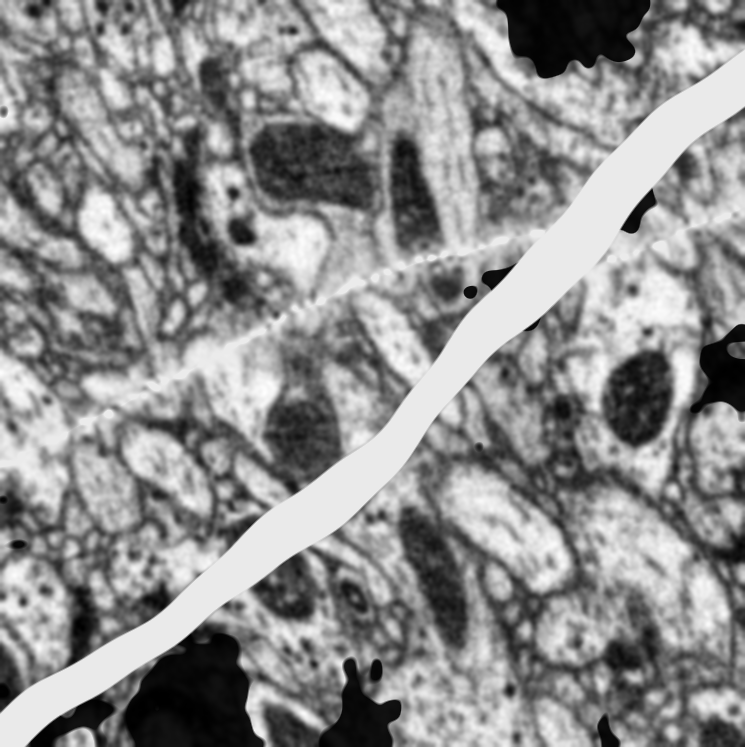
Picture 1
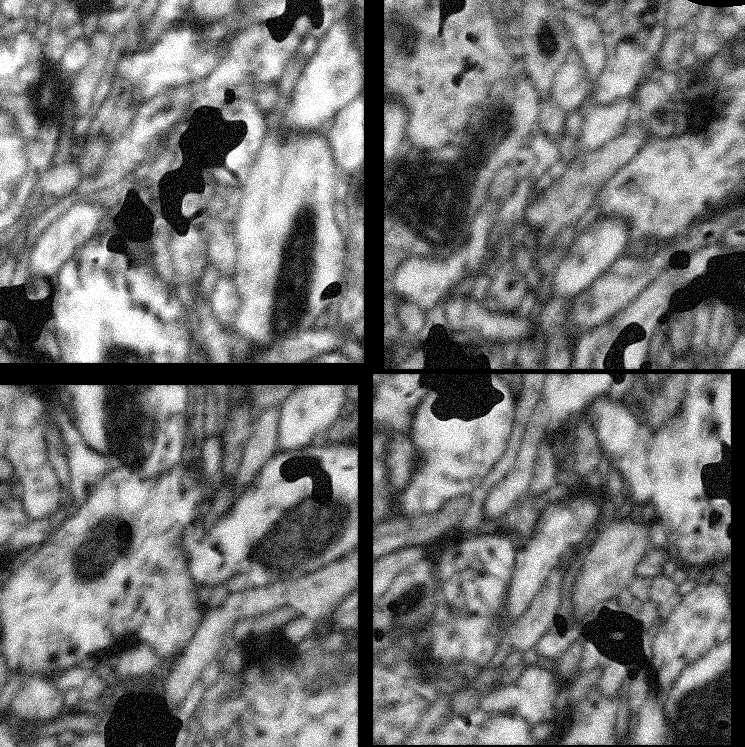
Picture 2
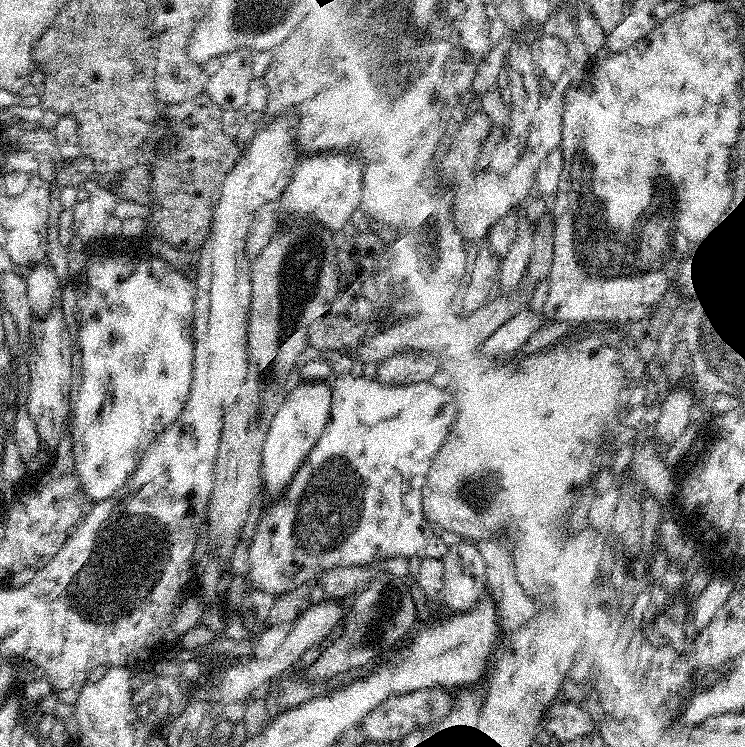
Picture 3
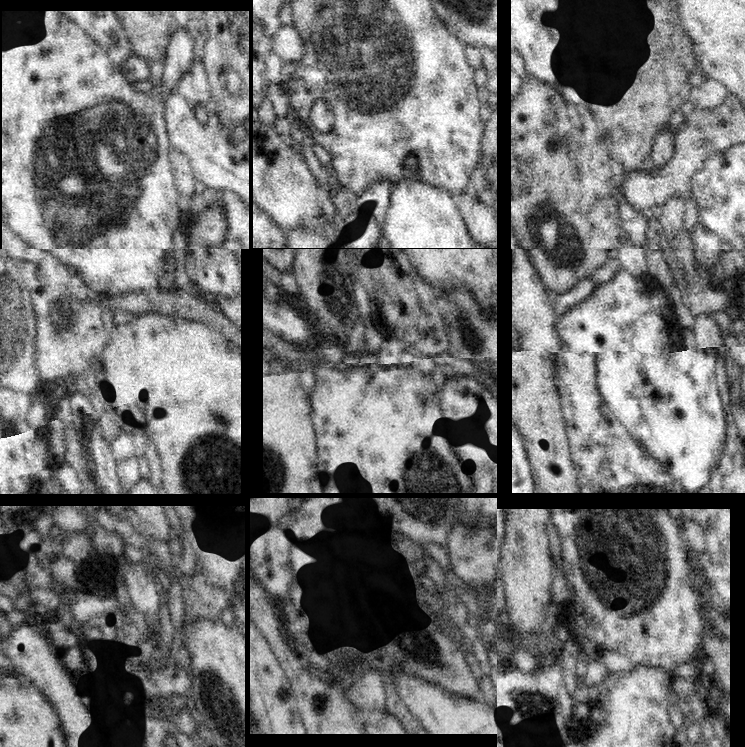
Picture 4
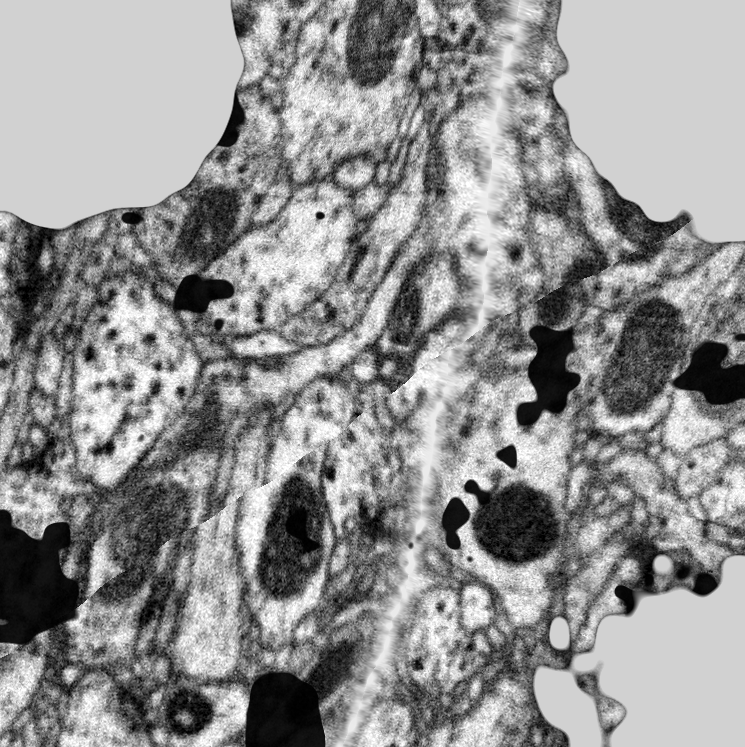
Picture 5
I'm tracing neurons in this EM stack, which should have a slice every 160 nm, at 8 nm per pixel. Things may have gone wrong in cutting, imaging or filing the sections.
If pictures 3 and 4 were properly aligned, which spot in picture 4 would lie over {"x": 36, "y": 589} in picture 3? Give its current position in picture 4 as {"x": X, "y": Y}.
{"x": 724, "y": 598}

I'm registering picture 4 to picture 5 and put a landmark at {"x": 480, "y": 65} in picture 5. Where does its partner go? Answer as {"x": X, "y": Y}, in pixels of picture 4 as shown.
{"x": 241, "y": 129}

